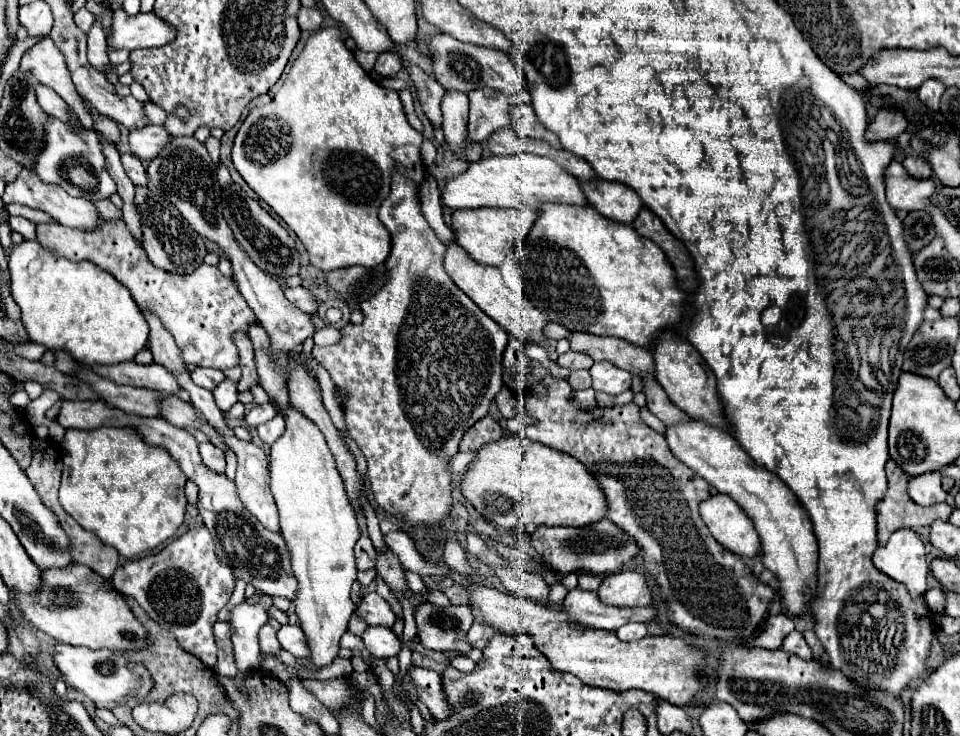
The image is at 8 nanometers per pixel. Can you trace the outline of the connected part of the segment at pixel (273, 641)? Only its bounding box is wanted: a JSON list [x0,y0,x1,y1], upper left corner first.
[260,624,280,654]

